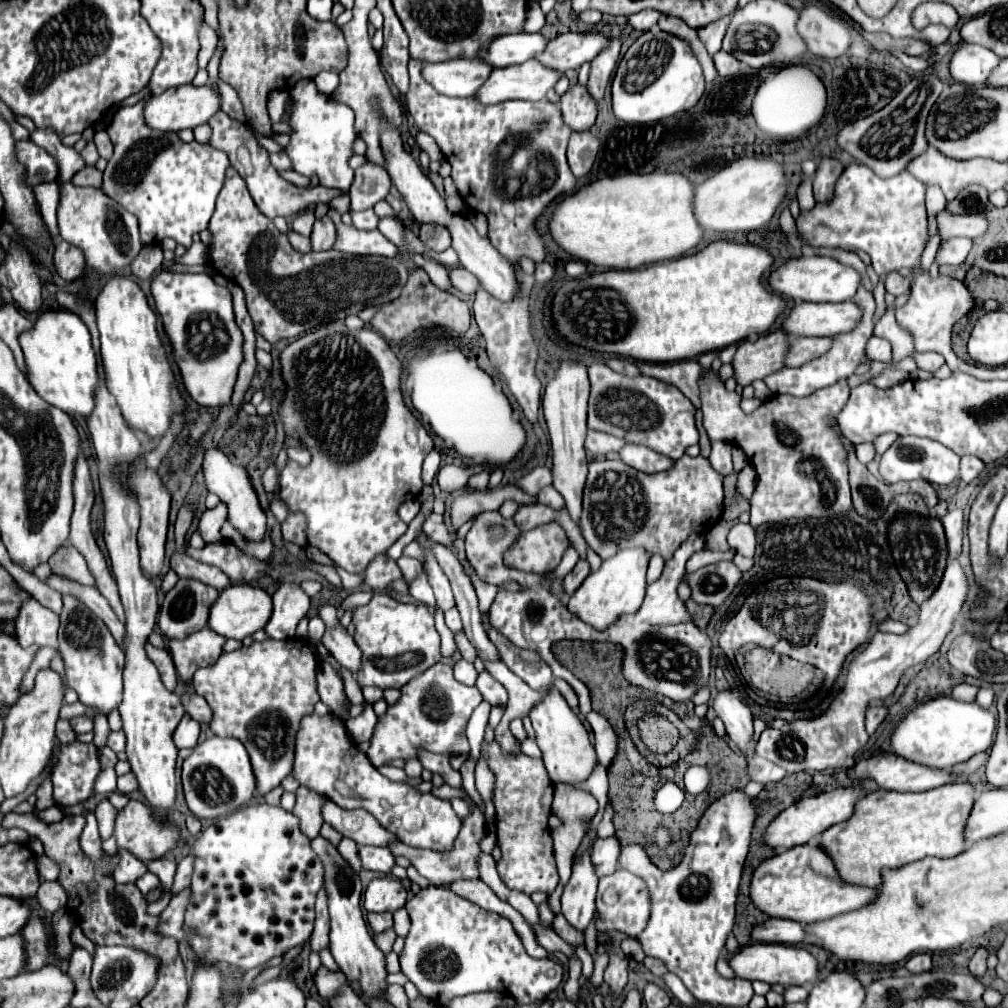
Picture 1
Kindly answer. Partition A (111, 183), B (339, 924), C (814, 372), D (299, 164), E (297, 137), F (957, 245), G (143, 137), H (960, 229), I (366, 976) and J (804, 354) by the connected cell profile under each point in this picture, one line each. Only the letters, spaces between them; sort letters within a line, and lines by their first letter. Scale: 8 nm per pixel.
A G
B I
C
D E
F
H
J

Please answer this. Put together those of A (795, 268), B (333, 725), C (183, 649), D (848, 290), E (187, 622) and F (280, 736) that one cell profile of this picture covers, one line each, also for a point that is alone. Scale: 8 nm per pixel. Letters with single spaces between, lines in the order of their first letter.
A D
B
C
E
F

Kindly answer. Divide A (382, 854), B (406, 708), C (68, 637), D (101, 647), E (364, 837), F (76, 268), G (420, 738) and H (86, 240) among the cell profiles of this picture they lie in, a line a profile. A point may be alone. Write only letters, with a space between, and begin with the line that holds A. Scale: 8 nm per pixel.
A
B G
C D
E
F
H

